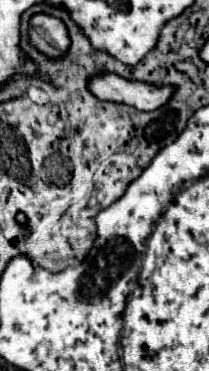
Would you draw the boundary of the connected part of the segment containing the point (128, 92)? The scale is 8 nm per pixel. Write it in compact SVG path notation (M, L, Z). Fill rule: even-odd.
M102 72L102 74L90 76L88 88L100 100L122 102L122 104L134 106L144 112L164 106L166 98L170 98L170 86L158 88L158 86L146 84L146 82L126 80L112 72Z

